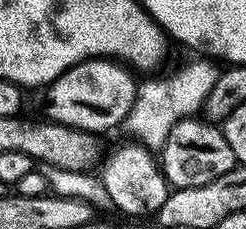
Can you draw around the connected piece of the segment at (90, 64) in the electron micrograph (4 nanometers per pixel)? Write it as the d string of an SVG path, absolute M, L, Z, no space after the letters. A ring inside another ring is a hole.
M111 58L84 60L47 85L48 101L44 104L47 119L54 124L93 134L119 129L130 114L130 106L134 106L137 87L137 73L127 64Z

